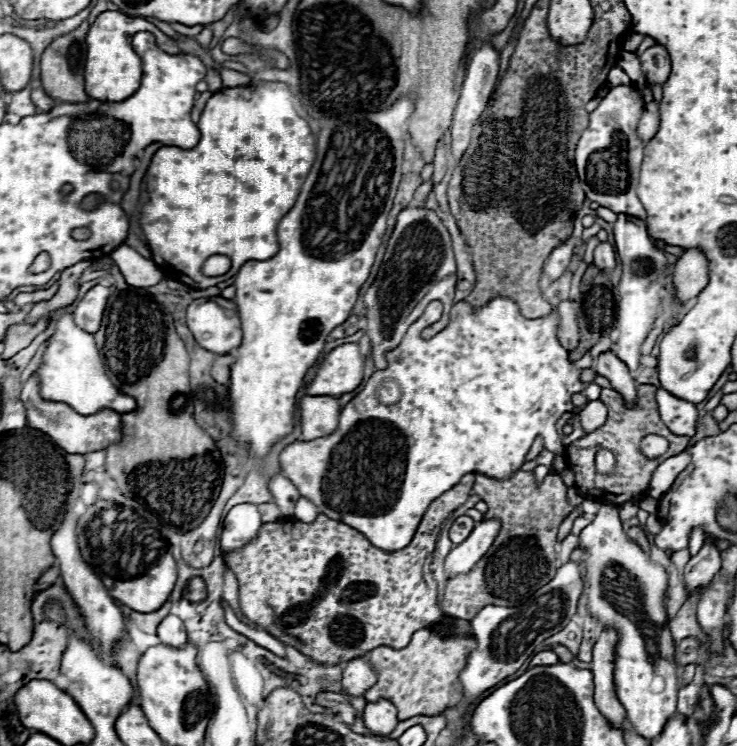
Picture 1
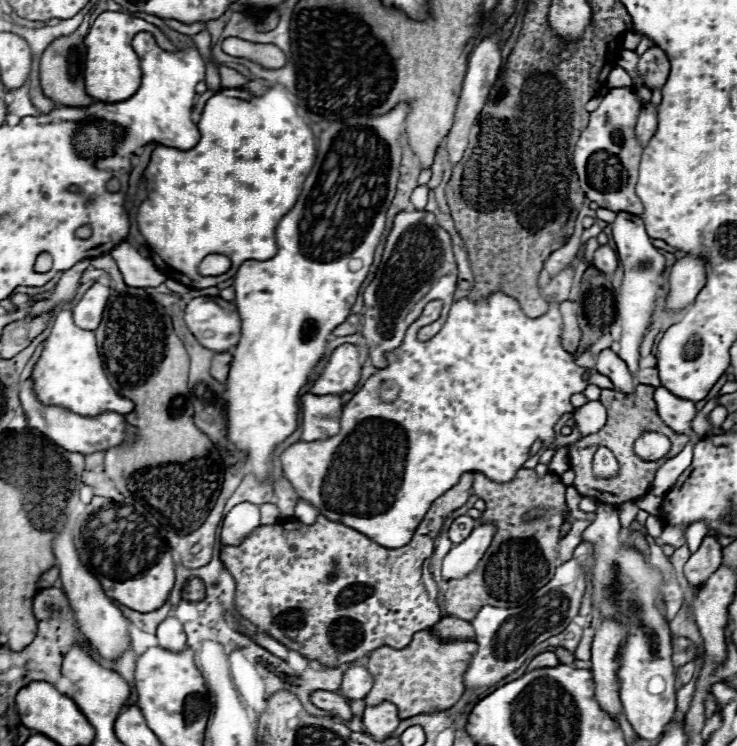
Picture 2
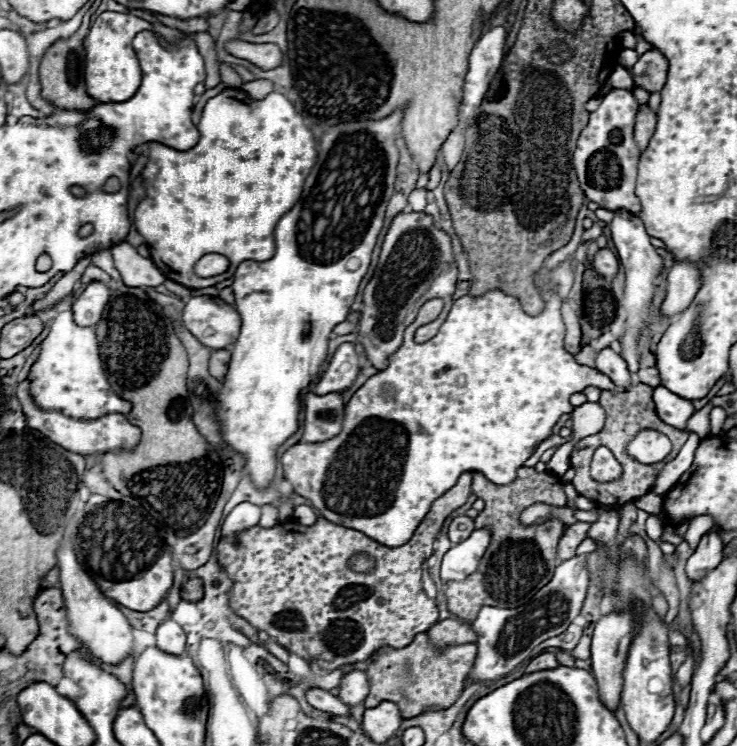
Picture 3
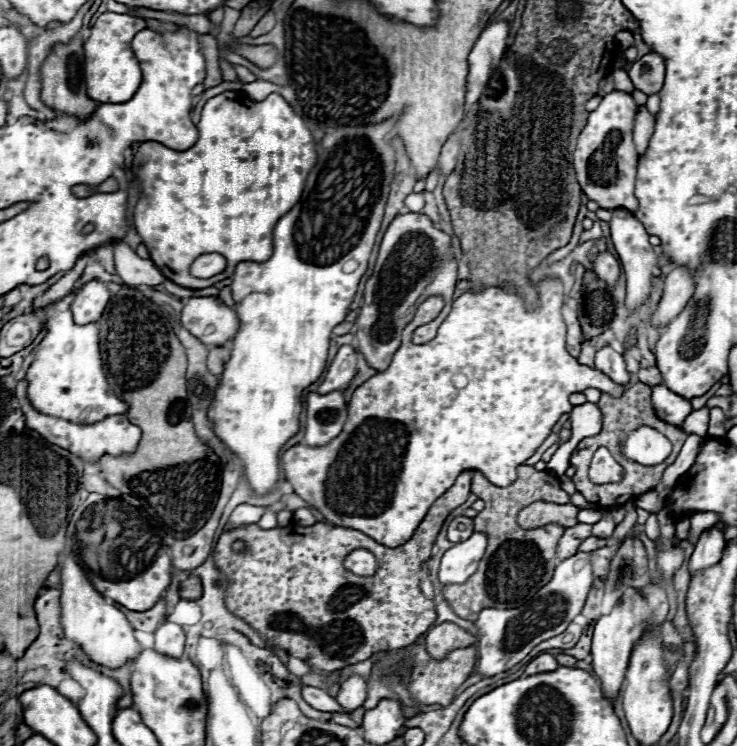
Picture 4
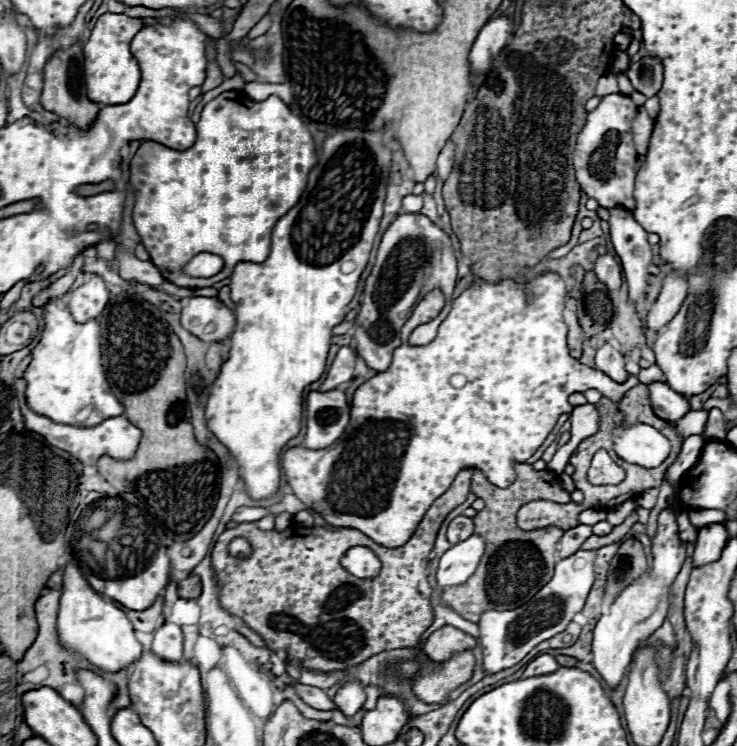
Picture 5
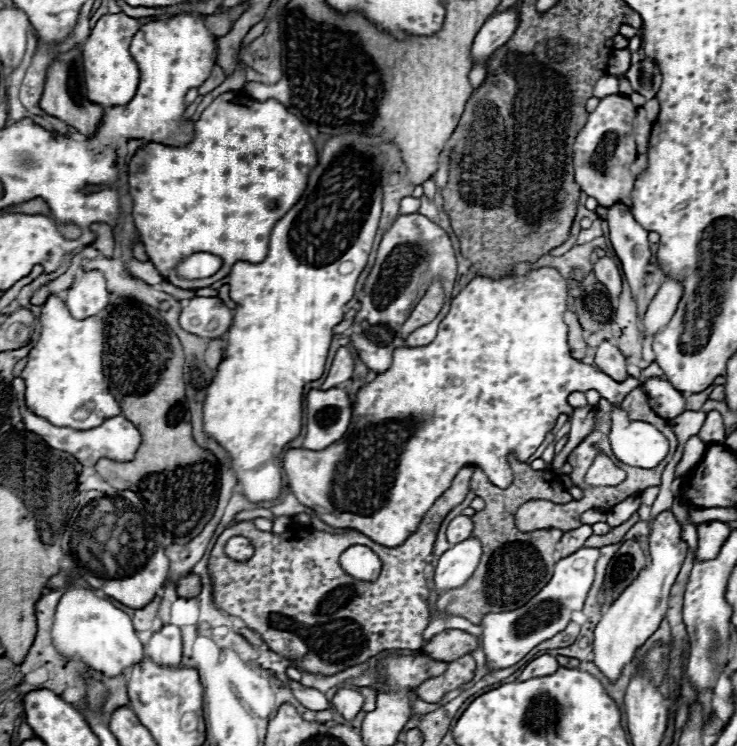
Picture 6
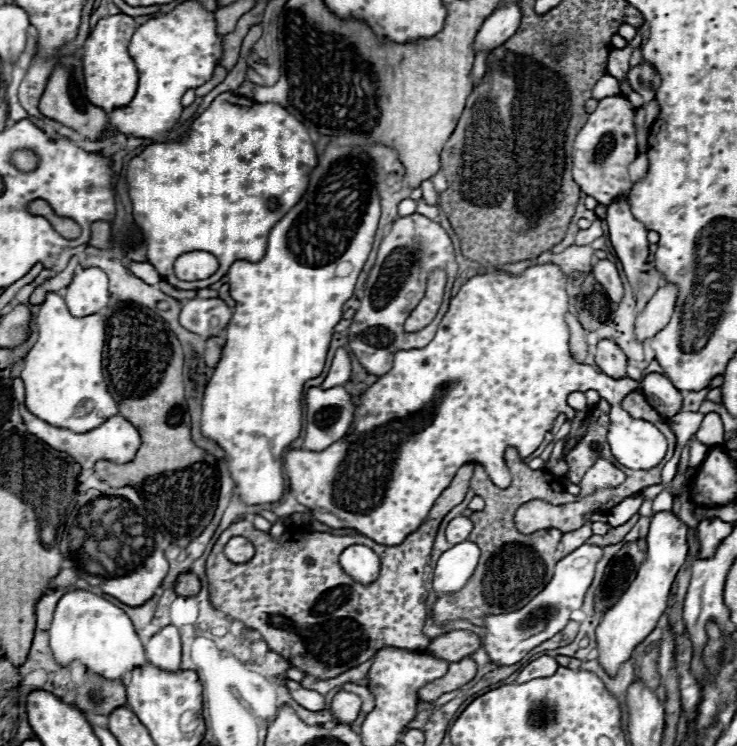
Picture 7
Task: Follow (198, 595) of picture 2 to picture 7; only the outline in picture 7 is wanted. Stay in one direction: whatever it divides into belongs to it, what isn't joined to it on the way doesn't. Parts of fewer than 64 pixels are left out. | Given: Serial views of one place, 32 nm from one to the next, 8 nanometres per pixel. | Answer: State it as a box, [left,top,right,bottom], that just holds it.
[174,572,200,596]

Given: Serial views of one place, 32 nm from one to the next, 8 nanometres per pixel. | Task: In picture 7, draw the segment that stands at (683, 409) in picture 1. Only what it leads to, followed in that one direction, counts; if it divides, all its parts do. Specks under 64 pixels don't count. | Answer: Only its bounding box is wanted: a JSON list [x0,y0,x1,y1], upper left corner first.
[638,372,682,418]

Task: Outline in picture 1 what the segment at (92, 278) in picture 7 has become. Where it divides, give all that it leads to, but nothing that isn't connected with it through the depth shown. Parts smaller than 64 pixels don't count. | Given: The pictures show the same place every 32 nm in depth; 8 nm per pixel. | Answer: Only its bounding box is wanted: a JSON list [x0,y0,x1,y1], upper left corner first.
[74,284,111,332]

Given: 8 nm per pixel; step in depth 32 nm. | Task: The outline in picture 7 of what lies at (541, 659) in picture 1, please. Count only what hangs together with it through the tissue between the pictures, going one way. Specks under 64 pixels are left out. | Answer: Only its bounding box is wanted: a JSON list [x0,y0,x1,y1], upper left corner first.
[516,656,558,684]

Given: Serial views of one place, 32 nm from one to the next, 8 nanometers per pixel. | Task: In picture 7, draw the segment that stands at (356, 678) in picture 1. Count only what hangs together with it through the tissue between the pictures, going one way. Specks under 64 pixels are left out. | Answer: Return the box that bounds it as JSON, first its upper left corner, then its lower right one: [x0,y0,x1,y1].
[330,690,362,724]

